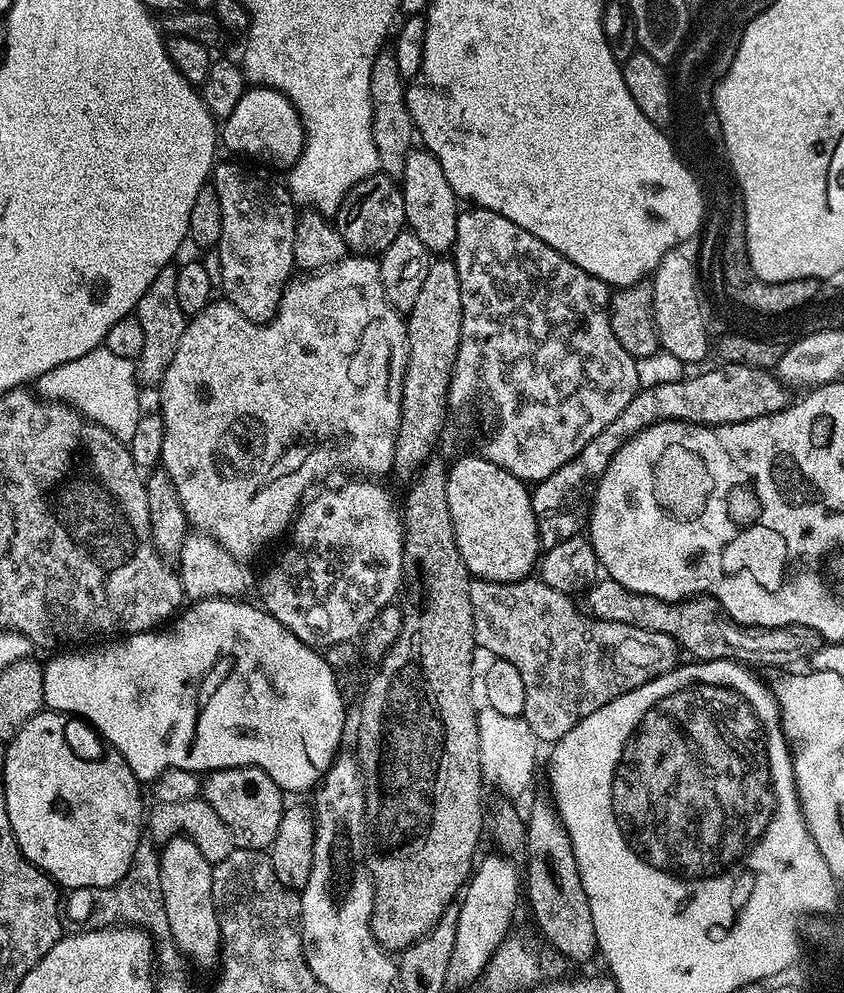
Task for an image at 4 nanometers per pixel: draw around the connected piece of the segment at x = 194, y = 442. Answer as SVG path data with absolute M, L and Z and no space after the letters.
M344 254L339 258L333 259L333 264L328 264L325 268L320 268L317 272L312 272L309 276L304 276L300 281L289 283L284 290L284 296L280 300L280 308L276 312L275 318L268 321L267 324L255 324L253 320L247 320L234 305L228 303L223 298L213 299L211 304L200 311L196 316L188 320L186 330L182 334L182 342L178 342L178 354L174 354L174 362L170 362L170 366L166 370L166 374L160 379L158 391L160 391L160 407L158 412L164 419L165 426L165 441L162 442L162 452L159 463L162 468L168 472L173 480L174 489L178 492L178 498L181 500L181 506L184 507L187 521L193 529L199 530L208 536L212 536L221 544L232 556L244 558L244 556L252 556L259 550L263 544L271 542L275 536L280 536L289 531L290 525L298 515L298 509L301 507L302 501L305 499L304 491L308 488L308 483L319 474L325 467L326 462L331 461L336 456L332 440L327 440L324 443L324 452L322 458L324 460L316 460L316 436L332 436L332 432L336 432L336 436L348 435L348 440L356 440L356 448L360 448L360 469L364 474L376 474L372 472L389 472L393 471L392 458L396 449L396 435L400 429L400 386L402 383L402 372L405 366L408 365L408 322L407 319L396 309L393 304L386 298L384 287L382 286L382 278L380 277L380 262L379 259L373 258L368 254Z

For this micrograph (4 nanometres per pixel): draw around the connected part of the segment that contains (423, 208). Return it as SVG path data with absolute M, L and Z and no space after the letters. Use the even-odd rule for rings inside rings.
M427 150L409 152L404 167L402 187L404 190L404 219L407 227L422 242L422 246L428 248L429 253L447 253L456 240L458 197L450 186L450 182L446 182L438 158Z

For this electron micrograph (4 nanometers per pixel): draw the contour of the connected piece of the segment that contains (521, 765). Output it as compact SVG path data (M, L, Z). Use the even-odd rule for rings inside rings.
M483 705L477 711L479 722L479 748L481 773L488 781L496 784L505 797L516 798L524 793L532 782L540 741L521 716L508 716Z

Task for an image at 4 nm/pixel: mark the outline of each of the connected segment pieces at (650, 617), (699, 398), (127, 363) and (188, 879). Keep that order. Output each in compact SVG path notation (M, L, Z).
M608 577L595 581L586 592L585 605L591 615L600 620L626 622L627 625L638 626L640 629L670 634L677 645L692 654L697 661L733 660L745 666L759 668L758 666L788 666L796 662L809 659L817 649L822 646L822 637L819 632L808 627L764 628L756 625L738 625L732 623L724 615L720 604L712 597L689 597L687 600L671 602L656 599L653 595L638 594L626 590L620 582Z
M724 364L698 372L697 376L688 374L678 381L641 387L630 406L626 406L626 410L622 410L622 414L618 414L618 418L614 418L614 422L610 422L610 426L606 426L598 438L586 442L584 449L570 462L566 462L566 466L554 470L550 478L539 481L533 487L536 489L531 489L532 509L536 515L536 529L540 531L541 545L549 546L571 536L581 535L590 511L586 501L616 449L629 436L663 420L681 420L687 424L709 426L737 424L771 412L780 412L790 403L789 389L767 368Z
M103 346L90 350L90 354L82 354L82 358L74 358L74 362L66 362L54 366L54 370L46 370L46 374L36 379L34 388L43 399L69 404L87 420L110 430L114 438L125 442L134 436L142 415L142 388L136 379L135 363L126 358L118 358L118 354L110 354L110 350Z
M183 834L171 836L159 849L160 876L162 886L162 901L165 903L165 912L169 919L170 934L173 942L179 949L189 965L197 964L200 968L215 969L220 962L220 923L216 913L216 903L212 893L212 870L214 865L210 863L198 850L198 846L191 838Z

